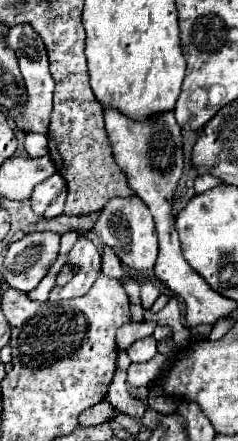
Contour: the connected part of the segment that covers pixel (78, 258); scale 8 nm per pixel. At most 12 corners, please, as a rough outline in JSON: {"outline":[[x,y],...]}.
{"outline":[[81,236],[67,254],[75,276],[55,286],[49,300],[89,292],[101,274],[95,244]]}

